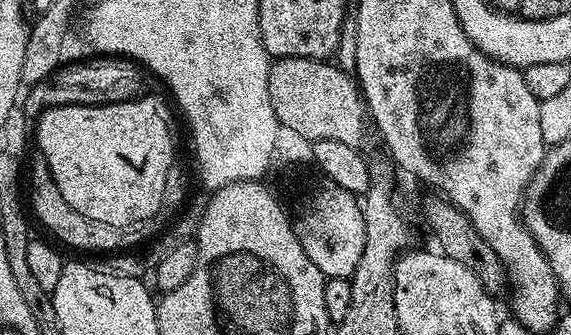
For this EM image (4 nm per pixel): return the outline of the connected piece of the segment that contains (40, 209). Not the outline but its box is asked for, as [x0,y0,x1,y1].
[27,152,141,256]

